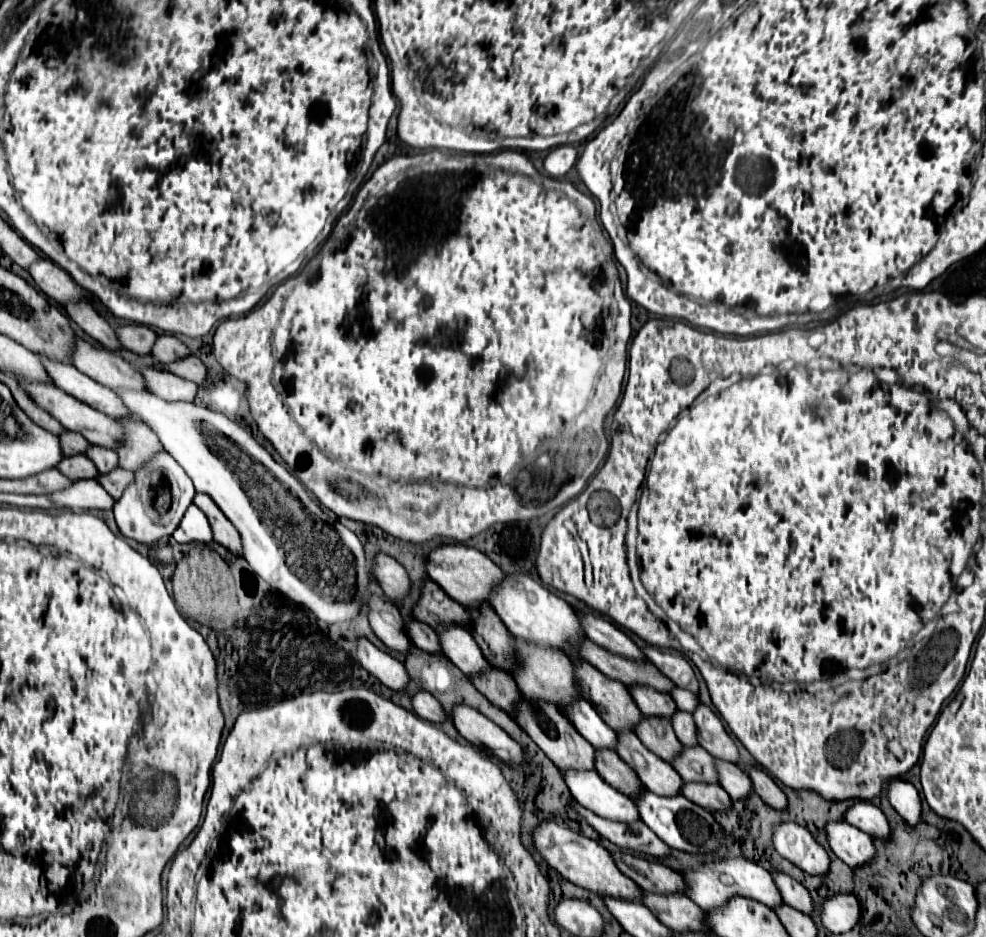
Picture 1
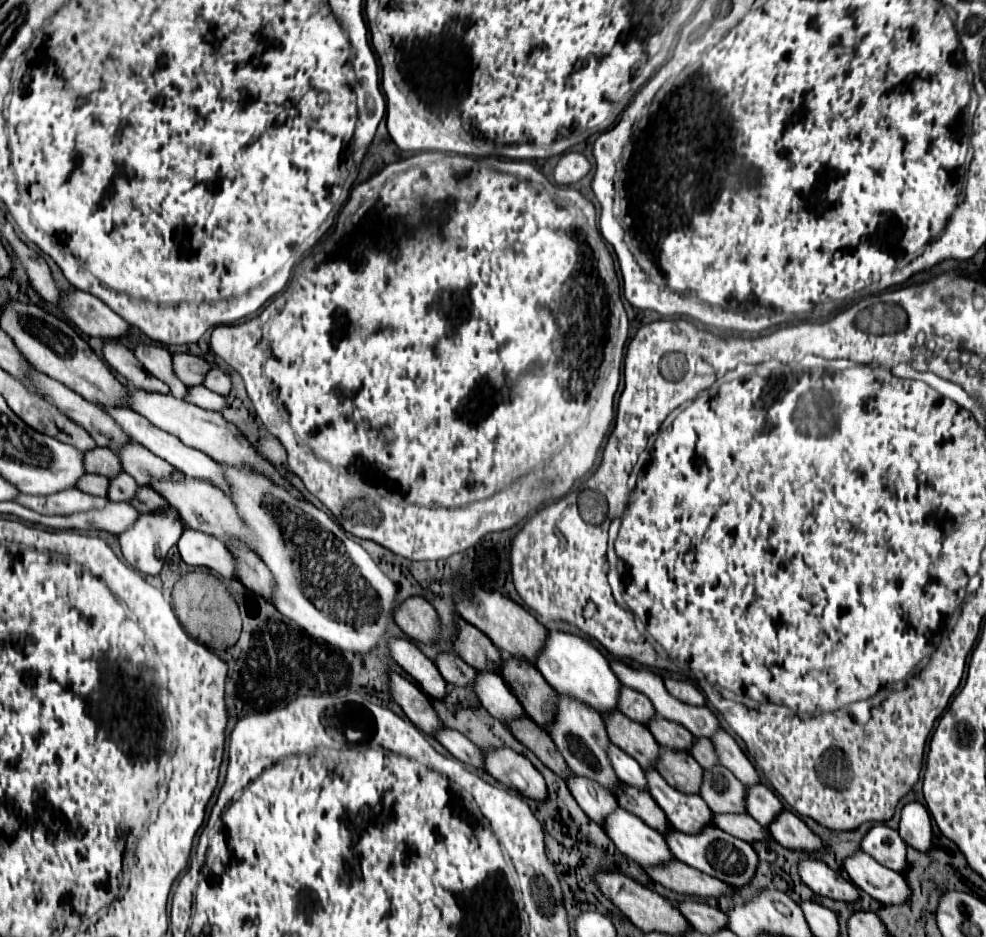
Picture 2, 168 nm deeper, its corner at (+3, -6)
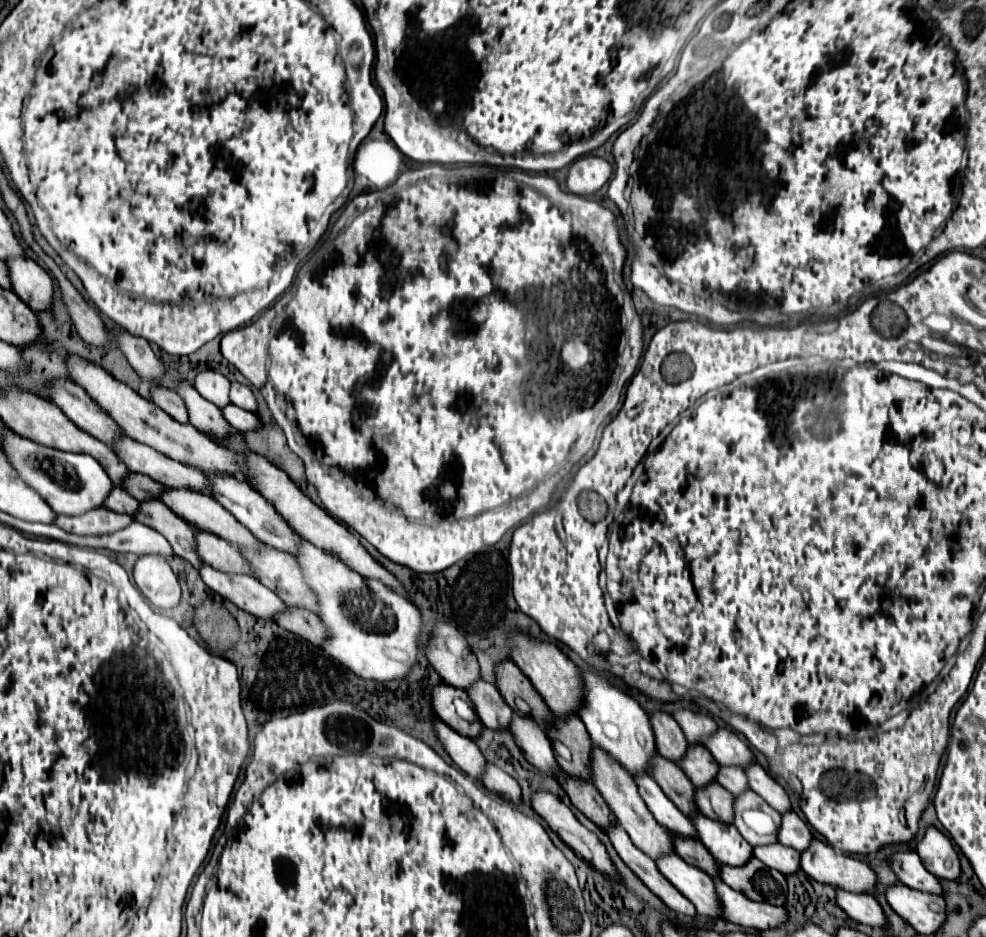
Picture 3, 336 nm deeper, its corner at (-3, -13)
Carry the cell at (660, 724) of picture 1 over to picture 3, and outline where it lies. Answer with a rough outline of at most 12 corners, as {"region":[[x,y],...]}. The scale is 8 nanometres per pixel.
{"region":[[718,782],[696,790],[702,814],[734,822],[734,796]]}

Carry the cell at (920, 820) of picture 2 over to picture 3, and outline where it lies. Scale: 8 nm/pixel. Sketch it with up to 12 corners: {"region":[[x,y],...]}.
{"region":[[928,828],[916,848],[928,872],[944,880],[960,876],[952,842]]}

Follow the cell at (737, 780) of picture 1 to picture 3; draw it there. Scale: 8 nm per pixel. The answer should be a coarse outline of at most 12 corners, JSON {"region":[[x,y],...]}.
{"region":[[794,812],[782,814],[778,842],[808,850],[808,824]]}

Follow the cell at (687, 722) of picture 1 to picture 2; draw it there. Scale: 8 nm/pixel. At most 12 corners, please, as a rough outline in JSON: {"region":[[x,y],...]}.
{"region":[[696,739],[688,751],[704,769],[718,763],[710,739]]}

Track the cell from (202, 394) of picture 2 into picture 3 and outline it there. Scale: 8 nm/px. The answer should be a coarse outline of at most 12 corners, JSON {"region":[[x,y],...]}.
{"region":[[226,406],[226,418],[242,434],[260,428],[260,418],[238,406]]}

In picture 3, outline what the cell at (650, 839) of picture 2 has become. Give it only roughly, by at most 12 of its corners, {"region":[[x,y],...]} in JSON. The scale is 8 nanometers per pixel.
{"region":[[670,854],[658,870],[696,906],[700,916],[722,918],[714,880]]}

